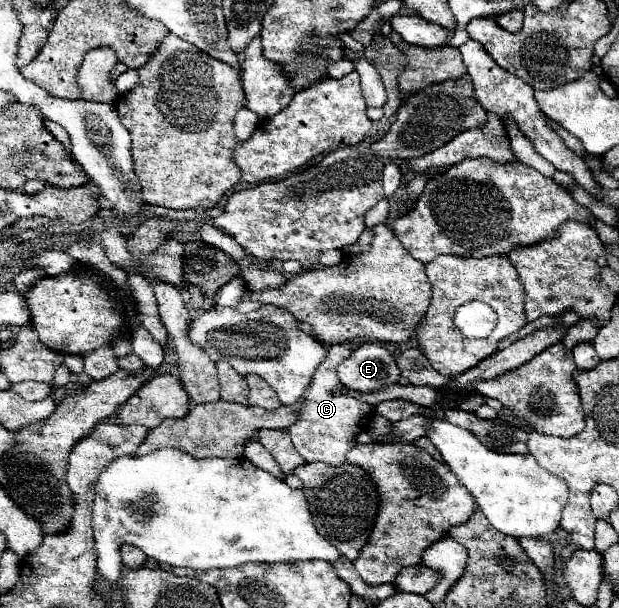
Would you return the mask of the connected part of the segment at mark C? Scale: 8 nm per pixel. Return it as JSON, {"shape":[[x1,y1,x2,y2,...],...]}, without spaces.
{"shape":[[351,343,329,345,327,359,313,373,313,379,303,395,303,401,297,407,299,419,291,427,287,427,287,433,289,433,295,449,307,463,321,461,321,463,327,463,333,467,345,463,345,455,355,447,355,435,365,431,365,423,367,423,369,415,373,413,373,407,369,403,363,403,363,401,347,395,341,389,343,387,341,381,337,379,335,369,345,357,349,357,351,351,353,351]]}

